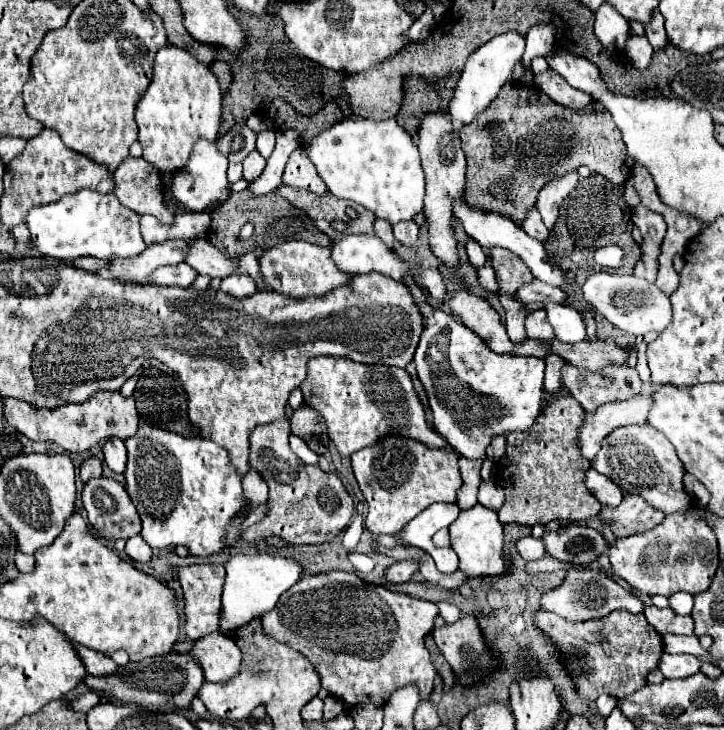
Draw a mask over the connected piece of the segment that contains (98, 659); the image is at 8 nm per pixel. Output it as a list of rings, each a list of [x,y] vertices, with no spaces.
[[[73,643],[73,649],[75,649],[75,653],[79,655],[79,659],[83,661],[85,671],[87,671],[89,675],[93,675],[93,677],[103,675],[103,673],[113,673],[113,669],[117,669],[117,665],[115,665],[113,659],[109,659],[107,655],[97,653],[97,651],[93,651],[93,649],[87,649],[87,647],[83,647],[81,643]]]

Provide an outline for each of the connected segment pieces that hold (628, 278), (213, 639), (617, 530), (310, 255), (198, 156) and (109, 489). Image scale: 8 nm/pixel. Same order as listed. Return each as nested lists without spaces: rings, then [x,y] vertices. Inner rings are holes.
[[[593,273],[583,285],[585,301],[599,311],[609,323],[617,329],[645,335],[649,331],[661,333],[671,323],[671,301],[669,297],[655,285],[635,275],[611,275],[611,273]]]
[[[209,633],[195,641],[189,651],[193,661],[203,669],[205,681],[227,681],[241,667],[241,651],[233,639],[221,633]]]
[[[625,495],[619,507],[603,507],[599,517],[615,537],[625,537],[629,533],[643,533],[657,527],[665,515],[639,495]]]
[[[307,241],[279,243],[267,251],[261,251],[257,259],[259,273],[265,285],[277,293],[287,293],[295,299],[303,299],[309,295],[325,295],[351,281],[351,277],[345,277],[345,273],[337,273],[337,267],[329,261],[329,247],[311,245]]]
[[[199,139],[193,145],[187,165],[179,171],[173,171],[173,183],[169,191],[177,207],[189,213],[209,213],[213,205],[223,205],[229,199],[231,183],[227,181],[227,159],[219,152],[217,141]]]
[[[97,477],[85,483],[83,489],[83,507],[87,509],[87,517],[89,523],[107,539],[107,541],[115,541],[115,539],[129,539],[133,535],[139,533],[141,529],[141,521],[139,521],[139,513],[135,509],[135,505],[131,503],[129,495],[125,493],[125,487],[121,483],[117,483],[115,479],[107,479],[107,477]]]

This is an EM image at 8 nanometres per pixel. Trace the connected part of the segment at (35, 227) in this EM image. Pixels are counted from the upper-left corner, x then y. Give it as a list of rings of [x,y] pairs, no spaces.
[[[79,189],[61,197],[49,205],[37,205],[29,209],[25,225],[29,227],[29,241],[41,257],[53,259],[77,259],[91,255],[97,259],[133,257],[145,251],[145,241],[139,229],[141,215],[123,207],[113,193],[99,193],[95,189]]]

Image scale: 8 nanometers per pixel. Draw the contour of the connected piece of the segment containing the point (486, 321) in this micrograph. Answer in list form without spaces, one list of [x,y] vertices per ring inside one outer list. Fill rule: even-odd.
[[[457,289],[449,305],[453,315],[461,319],[461,323],[467,325],[471,331],[475,331],[493,353],[499,353],[499,355],[521,353],[521,355],[533,355],[541,359],[547,353],[551,353],[549,343],[543,343],[543,341],[527,341],[523,345],[513,345],[507,337],[505,327],[499,321],[497,311],[487,301],[483,301],[481,297],[465,289]]]

